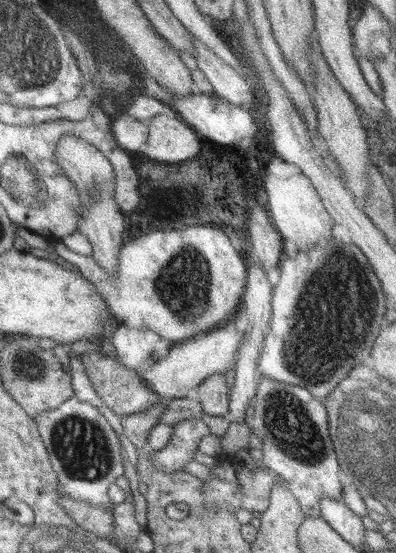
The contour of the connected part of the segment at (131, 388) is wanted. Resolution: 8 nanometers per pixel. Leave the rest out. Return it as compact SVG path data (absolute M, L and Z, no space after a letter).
M92 352L80 355L80 360L86 368L85 373L88 380L92 382L98 396L119 418L134 413L142 412L154 406L161 396L148 387L148 383L138 375L132 367L124 367L114 357Z

